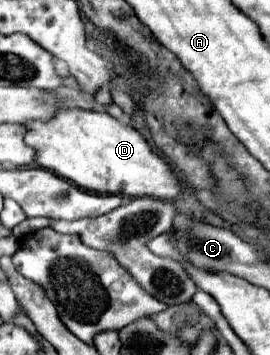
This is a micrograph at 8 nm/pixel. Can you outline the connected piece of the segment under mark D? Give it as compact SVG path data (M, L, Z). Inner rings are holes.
M58 108L50 120L28 120L24 126L24 142L26 146L34 148L34 162L46 170L52 170L54 174L72 180L76 186L98 192L98 194L124 194L124 196L150 196L160 200L172 200L180 194L178 180L174 178L170 166L164 158L152 152L150 144L144 140L142 134L138 134L132 126L112 118L106 112L90 112L80 108Z

